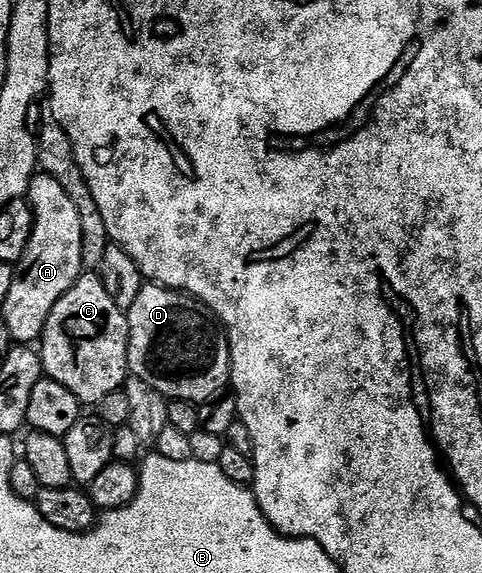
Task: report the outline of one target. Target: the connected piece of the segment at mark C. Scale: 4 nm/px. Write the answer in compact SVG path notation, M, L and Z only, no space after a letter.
M82 272L71 291L51 307L39 352L44 376L63 383L86 406L97 406L124 386L130 376L129 319L126 310L115 307L115 299L107 295L96 272Z

